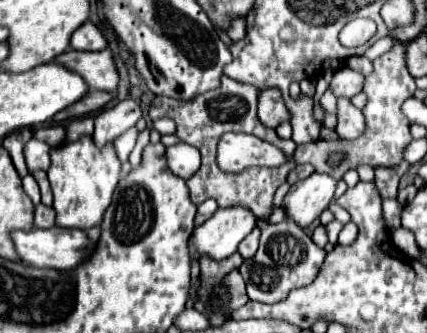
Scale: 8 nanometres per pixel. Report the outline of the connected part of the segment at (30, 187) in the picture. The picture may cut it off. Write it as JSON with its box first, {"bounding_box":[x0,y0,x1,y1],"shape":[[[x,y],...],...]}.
{"bounding_box":[23,174,41,206],"shape":[[[27,174],[27,176],[23,178],[23,190],[25,190],[25,194],[33,200],[33,204],[35,204],[35,206],[41,202],[41,196],[39,196],[39,186],[37,186],[37,182],[35,182],[35,178],[33,178],[31,174]]]}

